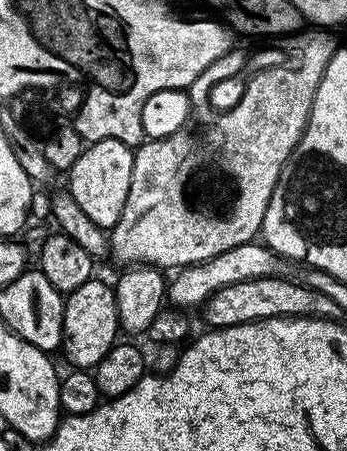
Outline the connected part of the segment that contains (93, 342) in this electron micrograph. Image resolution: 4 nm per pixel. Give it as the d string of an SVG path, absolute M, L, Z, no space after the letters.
M92 276L88 282L81 284L81 288L66 295L63 303L63 345L61 350L62 353L67 353L72 367L90 371L110 352L120 334L114 289L108 283L106 286L99 276Z

